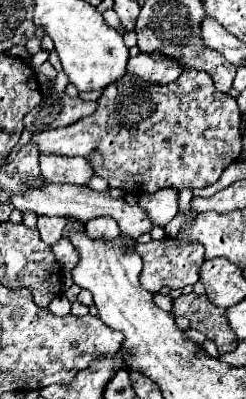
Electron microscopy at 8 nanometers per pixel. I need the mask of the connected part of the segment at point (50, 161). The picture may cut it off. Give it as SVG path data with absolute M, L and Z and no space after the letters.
M39 155L39 167L47 183L73 183L87 185L95 175L89 159L83 157L59 157Z

